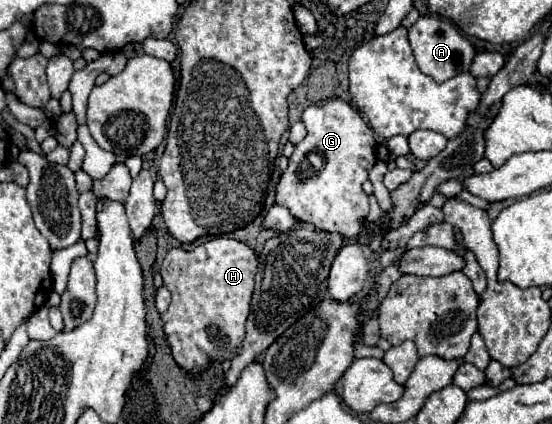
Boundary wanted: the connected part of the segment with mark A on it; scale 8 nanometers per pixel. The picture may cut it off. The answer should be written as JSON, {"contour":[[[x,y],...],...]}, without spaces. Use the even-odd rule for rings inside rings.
{"contour":[[[420,17],[410,29],[408,29],[410,45],[416,57],[416,63],[422,73],[430,75],[436,83],[442,83],[450,77],[456,77],[460,73],[466,73],[472,59],[474,59],[474,47],[466,37],[458,33],[458,29],[446,21],[446,19],[436,19],[436,17]]]}

